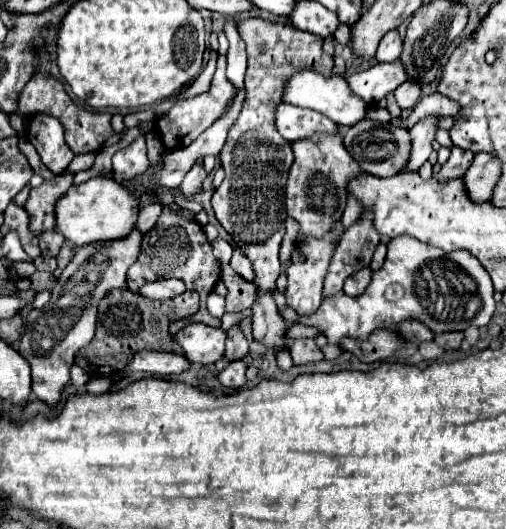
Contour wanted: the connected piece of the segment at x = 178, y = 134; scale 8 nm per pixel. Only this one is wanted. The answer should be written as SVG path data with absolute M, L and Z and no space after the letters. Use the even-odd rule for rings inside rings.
M218 57L218 67L210 85L210 91L196 95L196 97L188 97L188 99L178 99L164 115L160 115L160 119L156 121L156 133L162 141L162 145L166 149L174 149L180 145L190 145L194 139L200 137L200 133L204 133L222 113L226 103L230 101L234 89L232 83L226 77L226 57Z

